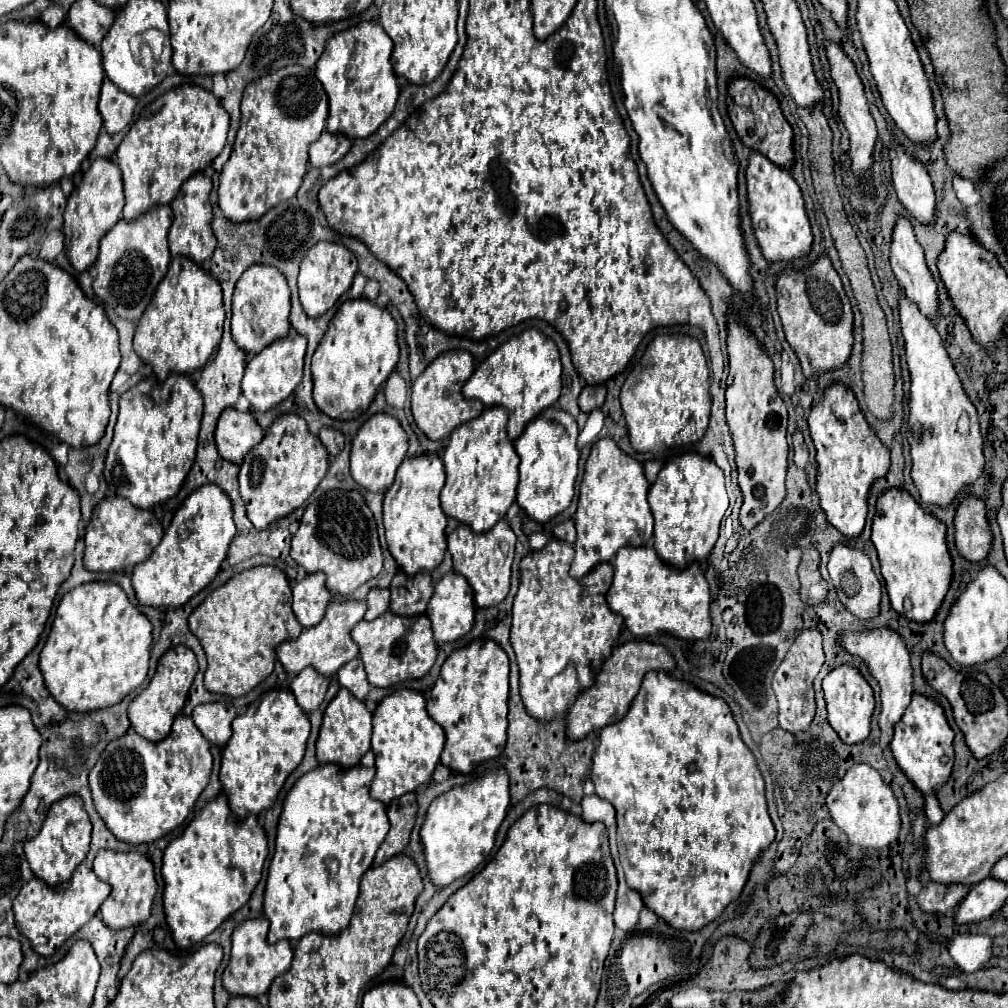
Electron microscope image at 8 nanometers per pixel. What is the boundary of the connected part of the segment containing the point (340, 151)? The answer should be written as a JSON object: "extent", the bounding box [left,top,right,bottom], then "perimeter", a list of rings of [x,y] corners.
{"extent":[310,131,352,167],"perimeter":[[[324,131],[320,139],[310,145],[310,163],[314,167],[332,165],[348,153],[350,145],[352,141],[344,139],[344,135],[330,135],[328,131]]]}

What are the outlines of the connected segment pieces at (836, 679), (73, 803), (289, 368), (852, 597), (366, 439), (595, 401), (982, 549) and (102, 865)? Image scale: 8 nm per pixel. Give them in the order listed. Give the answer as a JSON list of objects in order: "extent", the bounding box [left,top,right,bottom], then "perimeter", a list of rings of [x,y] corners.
[{"extent":[822,665,874,745],"perimeter":[[[840,665],[840,667],[832,669],[824,677],[822,689],[824,689],[824,699],[826,699],[826,709],[828,709],[828,721],[830,721],[832,729],[848,745],[862,743],[868,737],[868,733],[870,733],[870,717],[874,713],[874,691],[868,685],[868,681],[862,677],[862,673],[856,667],[852,667],[852,665]]]},{"extent":[24,795,92,885],"perimeter":[[[68,795],[68,797],[52,803],[40,833],[34,839],[28,839],[24,843],[24,855],[26,855],[26,861],[30,863],[32,873],[36,877],[40,877],[46,885],[66,883],[72,877],[74,869],[88,855],[90,833],[92,833],[92,821],[78,795]]]},{"extent":[242,331,306,411],"perimeter":[[[290,331],[290,335],[274,341],[248,361],[242,379],[242,393],[250,401],[252,411],[268,411],[276,407],[300,385],[304,355],[306,355],[306,339],[296,331]]]},{"extent":[828,545,880,621],"perimeter":[[[836,545],[830,555],[830,561],[828,561],[828,575],[834,581],[838,599],[846,611],[850,611],[860,621],[872,621],[878,617],[878,613],[880,613],[880,581],[876,579],[874,571],[872,571],[872,563],[864,551]]]},{"extent":[350,413,408,491],"perimeter":[[[376,413],[372,415],[356,433],[350,451],[350,473],[358,485],[368,491],[386,491],[396,475],[398,465],[406,457],[408,451],[408,437],[400,423],[392,415]]]},{"extent":[578,385,606,413],"perimeter":[[[586,385],[584,391],[580,393],[580,399],[578,399],[580,409],[584,413],[590,413],[604,403],[604,397],[606,397],[606,387],[604,385]]]},{"extent":[954,497,994,563],"perimeter":[[[968,497],[960,503],[954,517],[954,529],[956,529],[958,553],[966,561],[980,563],[988,557],[994,537],[986,521],[984,503],[980,499]]]},{"extent":[94,849,156,929],"perimeter":[[[100,849],[96,859],[94,859],[94,873],[112,885],[112,893],[110,897],[102,903],[100,907],[100,915],[102,921],[116,929],[124,929],[124,927],[134,927],[144,923],[150,917],[150,909],[152,909],[152,899],[156,895],[156,879],[154,879],[154,865],[152,861],[142,855],[142,853],[114,853],[110,849]]]}]

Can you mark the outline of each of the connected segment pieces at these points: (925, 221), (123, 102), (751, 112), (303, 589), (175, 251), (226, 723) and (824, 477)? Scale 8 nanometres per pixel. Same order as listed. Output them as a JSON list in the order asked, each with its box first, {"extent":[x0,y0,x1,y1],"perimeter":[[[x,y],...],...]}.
[{"extent":[890,147,936,225],"perimeter":[[[900,147],[890,149],[892,159],[892,183],[896,195],[912,219],[922,225],[934,225],[936,201],[932,181],[922,163],[908,157]]]},{"extent":[98,79,136,133],"perimeter":[[[104,79],[98,111],[104,119],[104,129],[108,133],[118,133],[126,125],[130,125],[134,117],[134,107],[136,107],[136,97],[120,91],[114,83],[108,83],[108,79]]]},{"extent":[728,77,794,169],"perimeter":[[[742,77],[732,79],[728,83],[728,115],[730,115],[732,123],[734,123],[736,133],[742,139],[742,143],[750,151],[756,151],[756,153],[764,155],[766,159],[770,159],[778,167],[792,169],[792,165],[794,165],[794,149],[792,149],[794,135],[792,135],[792,127],[784,119],[780,103],[770,91],[762,89],[760,85],[756,85],[750,79],[742,79]]]},{"extent":[292,573,330,627],"perimeter":[[[310,573],[292,589],[292,609],[302,627],[312,627],[324,617],[330,591],[324,587],[324,573]]]},{"extent":[168,171,216,265],"perimeter":[[[200,171],[184,181],[180,187],[176,199],[170,203],[174,211],[174,223],[168,231],[168,243],[170,243],[170,253],[172,255],[184,255],[192,259],[194,263],[202,265],[204,261],[210,259],[214,247],[216,247],[216,237],[212,233],[210,221],[212,221],[212,205],[210,205],[210,191],[212,191],[212,179]]]},{"extent":[192,701,236,745],"perimeter":[[[216,701],[198,705],[192,713],[192,719],[200,733],[214,745],[226,745],[232,737],[232,721],[236,717],[236,707],[232,703]]]},{"extent":[808,385,890,539],"perimeter":[[[842,385],[828,387],[824,397],[812,405],[808,425],[816,447],[820,507],[824,509],[828,521],[846,539],[860,537],[868,515],[870,489],[878,479],[886,477],[890,469],[890,451],[866,423],[854,393]]]}]

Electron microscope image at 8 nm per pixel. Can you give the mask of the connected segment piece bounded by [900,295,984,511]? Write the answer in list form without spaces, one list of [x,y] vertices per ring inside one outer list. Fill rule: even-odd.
[[[904,295],[900,297],[900,327],[906,341],[906,361],[912,377],[910,385],[910,417],[908,417],[908,443],[912,453],[912,479],[920,491],[920,503],[928,511],[932,505],[950,507],[958,495],[972,485],[984,471],[984,453],[982,453],[982,435],[978,413],[968,395],[962,389],[962,383],[952,367],[952,361],[942,345],[942,339],[934,323],[920,313],[920,309],[910,303]]]

